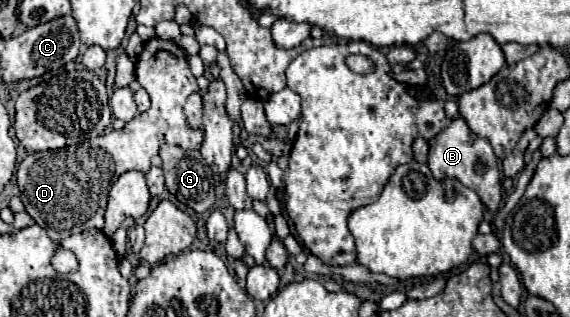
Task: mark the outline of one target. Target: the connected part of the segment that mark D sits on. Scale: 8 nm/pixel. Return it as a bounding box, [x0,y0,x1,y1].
[16,39,204,241]

